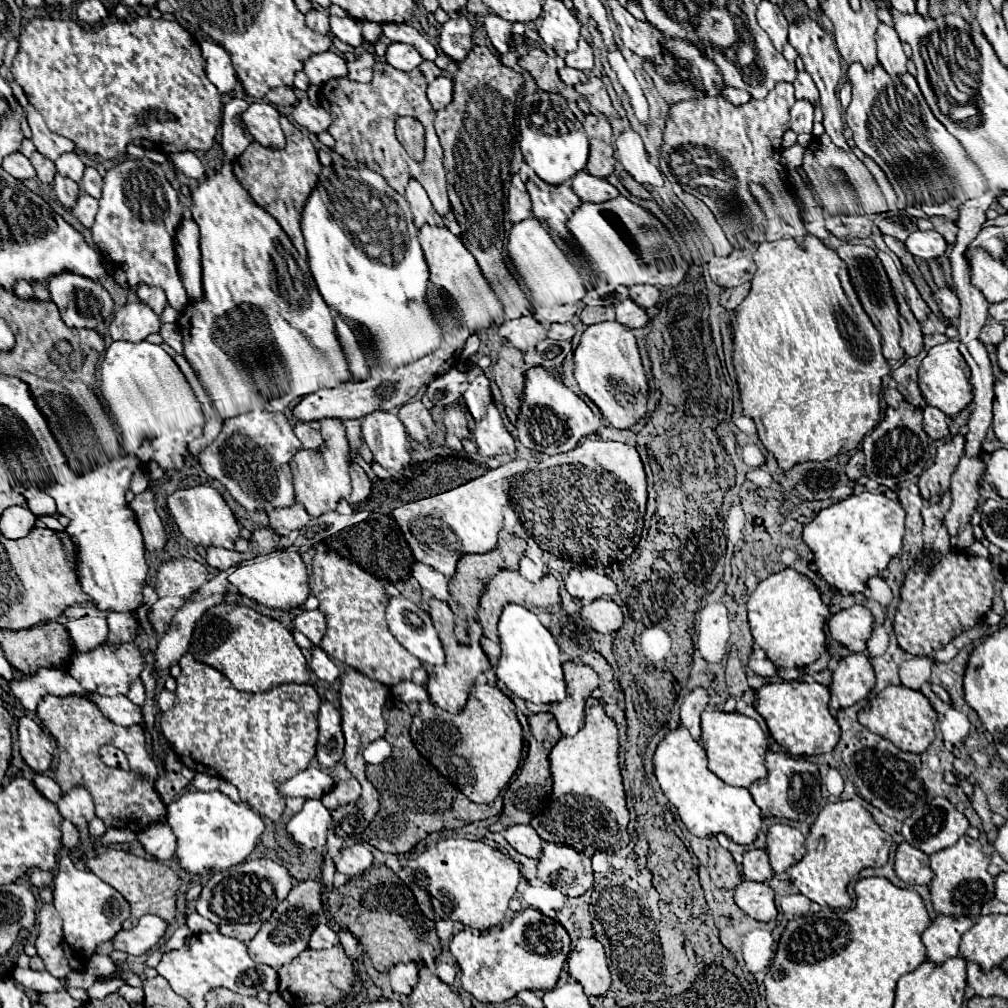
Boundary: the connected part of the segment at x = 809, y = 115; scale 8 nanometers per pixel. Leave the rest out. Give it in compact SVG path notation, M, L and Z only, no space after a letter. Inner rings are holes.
M798 100L790 110L790 128L796 134L812 134L812 118L814 118L814 106L806 100Z

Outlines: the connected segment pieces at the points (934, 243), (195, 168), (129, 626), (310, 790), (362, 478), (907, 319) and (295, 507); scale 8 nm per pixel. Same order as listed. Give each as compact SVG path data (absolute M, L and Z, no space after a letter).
M916 230L908 236L908 240L904 244L912 256L920 256L922 260L940 258L948 248L944 238L936 230L930 230L930 232Z
M176 152L176 154L170 154L170 156L166 156L166 158L174 164L176 170L184 172L184 174L190 176L190 178L200 180L200 178L204 178L204 174L206 174L202 162L200 162L200 160L196 158L196 154L192 154L192 152Z
M114 612L114 614L106 614L108 620L108 638L106 644L114 646L118 642L128 642L136 636L136 620L132 614L126 612Z
M306 768L280 786L284 796L302 796L302 798L322 798L322 794L330 792L334 780L328 772L320 768Z
M350 462L350 478L352 478L352 494L350 494L348 502L356 504L356 502L366 500L370 496L372 482L370 482L366 472L356 462Z
M896 292L896 300L898 300L898 308L900 308L900 326L902 326L900 346L904 348L906 356L918 356L924 350L920 322L914 318L912 310L908 308L908 304L904 302L904 298L898 292Z
M292 504L288 508L276 508L268 512L268 516L270 516L270 528L280 536L288 536L292 530L304 528L306 522L310 520L302 504Z

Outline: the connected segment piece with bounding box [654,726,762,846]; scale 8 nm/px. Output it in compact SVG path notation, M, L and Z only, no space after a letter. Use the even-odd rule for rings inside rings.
M682 726L668 732L658 744L654 754L654 772L666 798L676 806L682 822L694 836L726 834L736 844L752 844L762 826L760 808L754 804L752 794L746 788L736 788L722 782L706 766L704 748Z

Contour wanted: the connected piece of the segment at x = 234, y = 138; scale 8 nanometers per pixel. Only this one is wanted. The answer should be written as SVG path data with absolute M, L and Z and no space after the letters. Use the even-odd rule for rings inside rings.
M232 98L224 106L224 118L222 118L222 150L224 150L224 162L230 162L242 154L248 144L252 142L248 130L242 124L242 112L248 108L248 102L242 98Z

